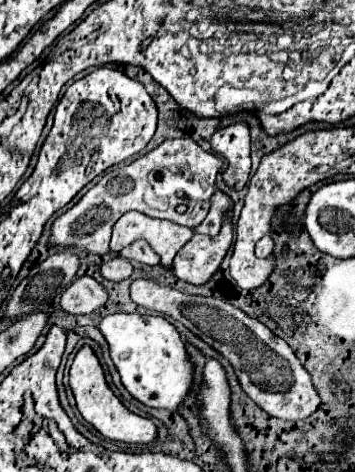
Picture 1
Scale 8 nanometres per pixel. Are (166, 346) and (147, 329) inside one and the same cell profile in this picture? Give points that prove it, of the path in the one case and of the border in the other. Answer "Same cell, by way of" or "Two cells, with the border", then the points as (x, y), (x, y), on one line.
Same cell, by way of (155, 337)

